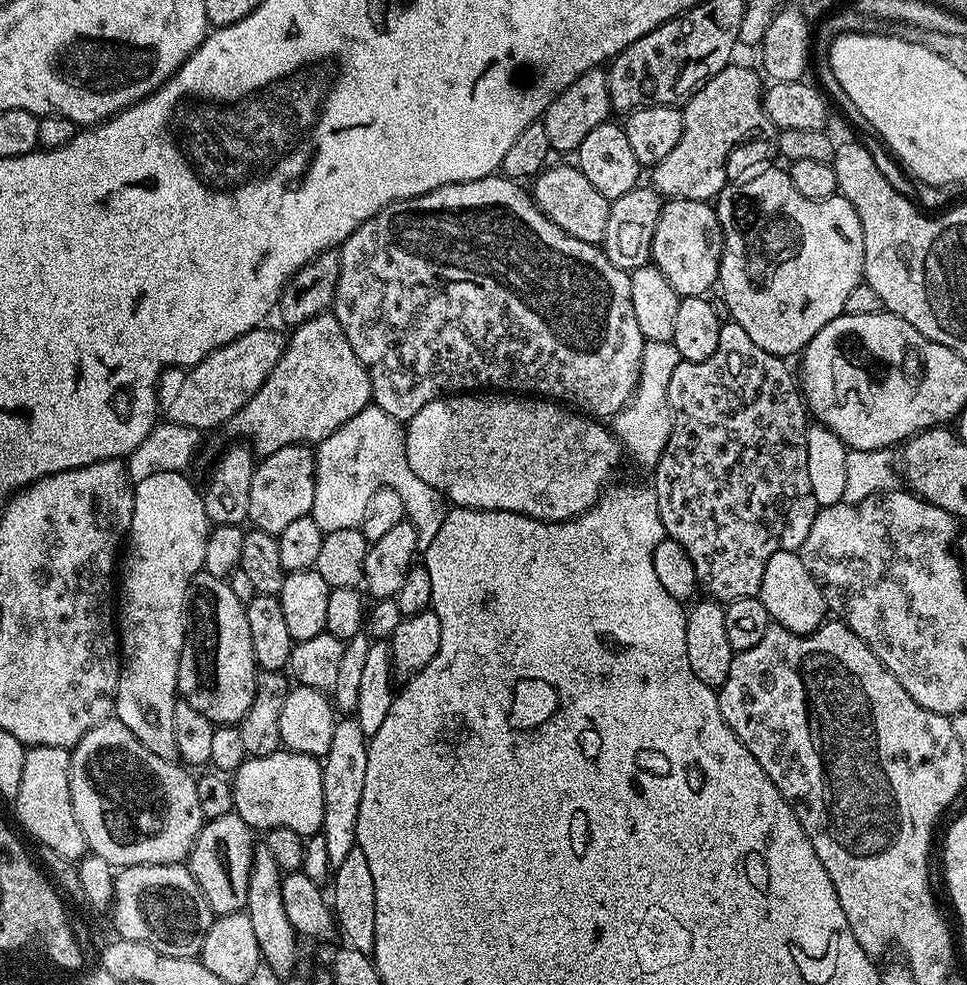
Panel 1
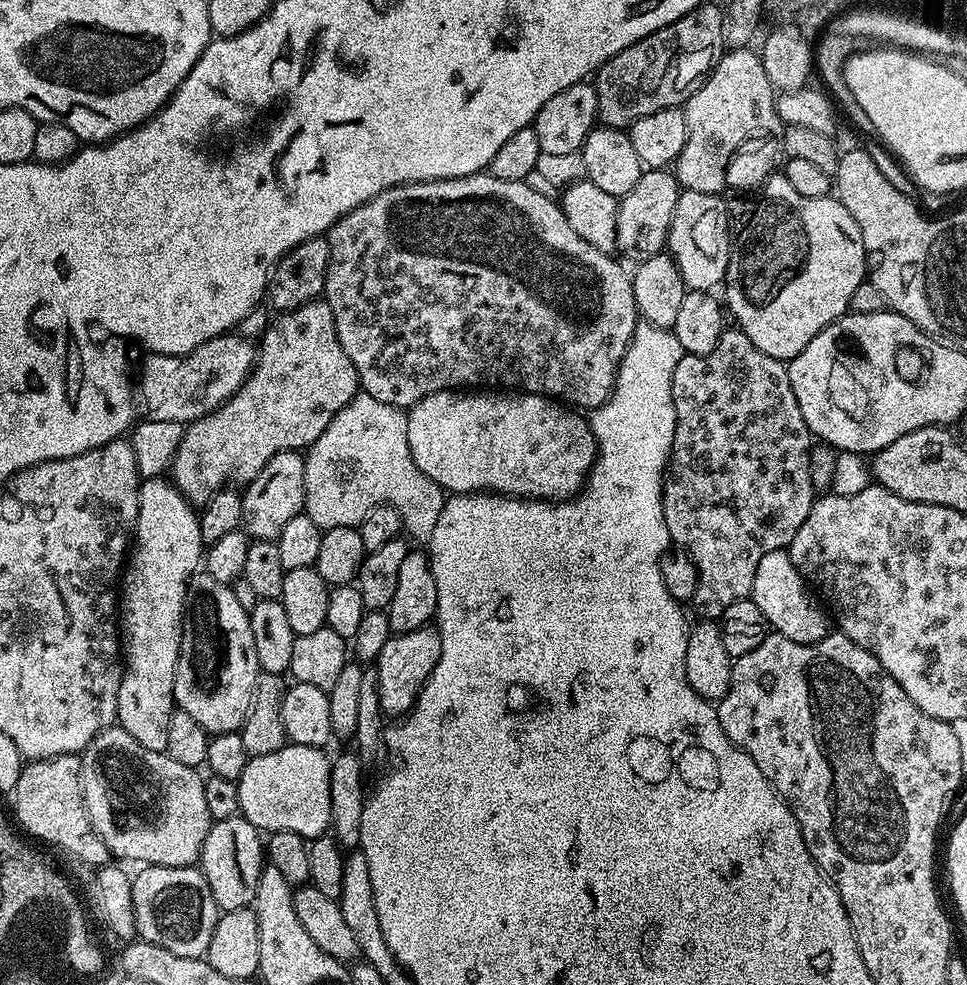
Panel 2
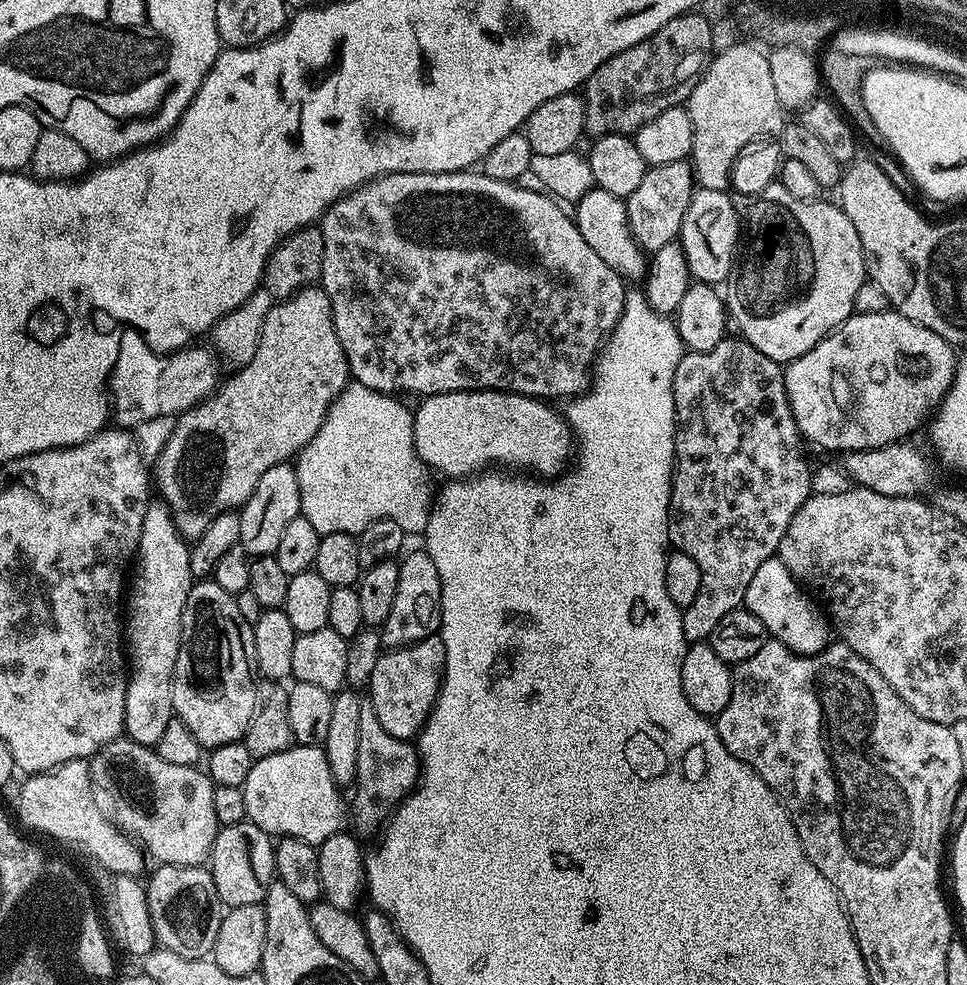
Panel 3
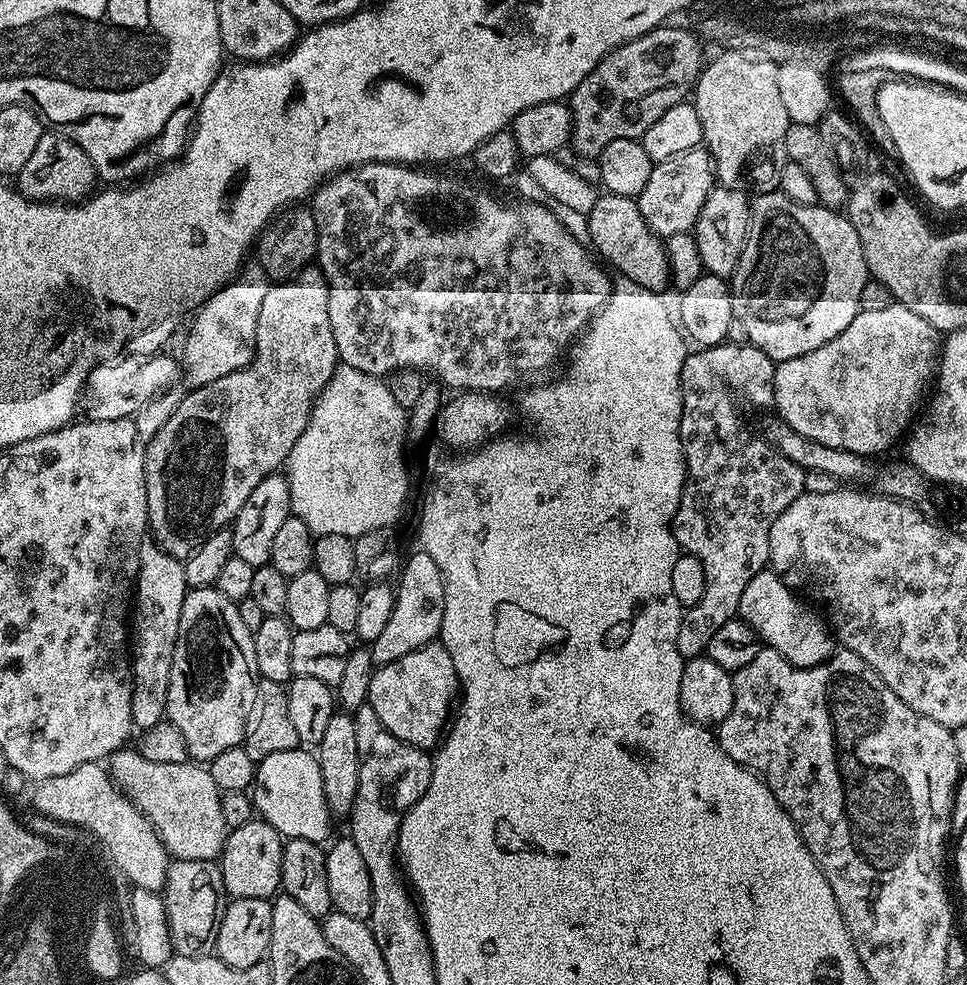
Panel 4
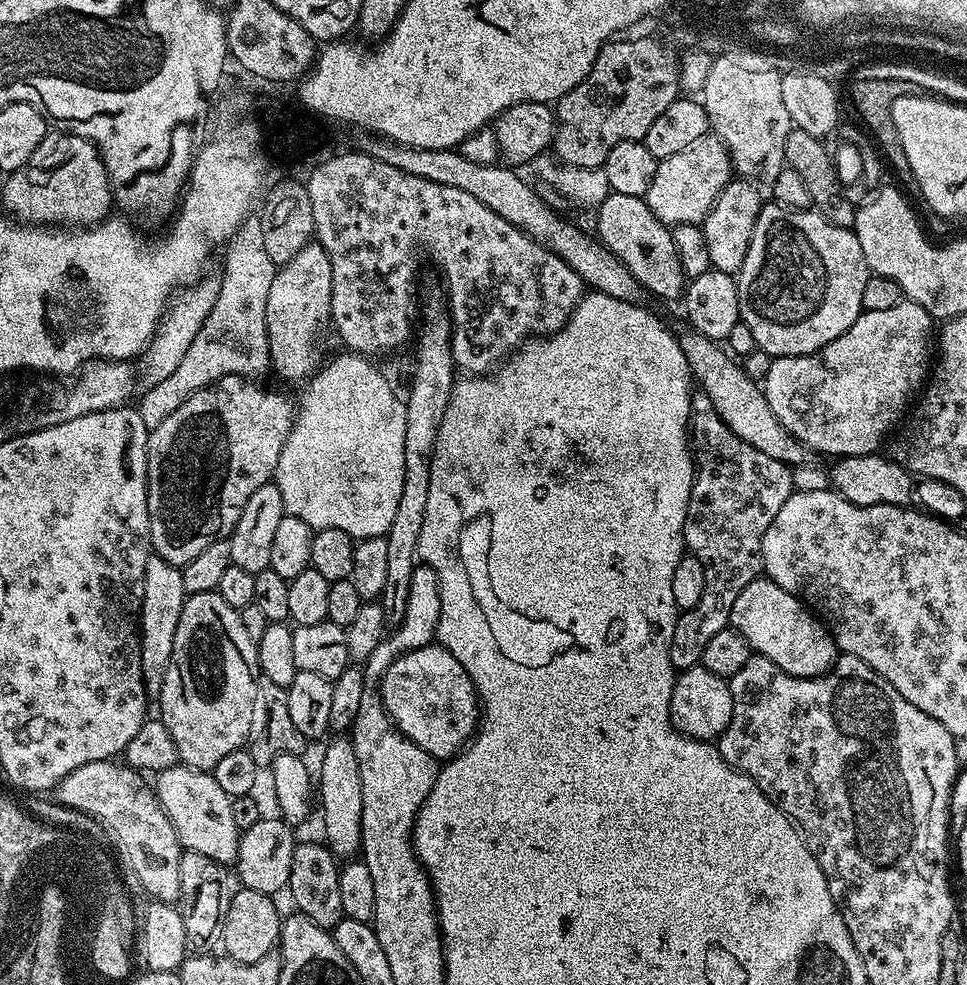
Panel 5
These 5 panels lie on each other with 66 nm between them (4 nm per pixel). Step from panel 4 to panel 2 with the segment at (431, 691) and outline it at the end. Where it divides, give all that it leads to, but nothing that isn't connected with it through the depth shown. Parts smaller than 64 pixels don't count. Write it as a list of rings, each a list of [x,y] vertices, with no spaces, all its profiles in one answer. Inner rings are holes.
[[[435,626],[398,632],[382,646],[374,662],[376,668],[376,700],[388,716],[403,718],[412,710],[424,683],[430,678],[434,666],[442,658],[442,638],[440,629]]]

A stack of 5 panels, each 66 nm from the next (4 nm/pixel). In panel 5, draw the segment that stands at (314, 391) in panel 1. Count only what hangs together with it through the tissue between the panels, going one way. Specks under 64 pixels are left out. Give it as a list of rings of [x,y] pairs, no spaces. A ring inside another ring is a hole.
[[[319,242],[302,246],[290,262],[279,265],[270,294],[266,297],[266,334],[272,359],[271,371],[284,380],[307,381],[321,367],[320,339],[332,315],[332,271],[330,258]],[[224,376],[221,380],[216,380],[213,384],[207,384],[204,388],[191,392],[158,426],[148,433],[148,517],[150,518],[150,538],[152,539],[151,551],[155,555],[161,556],[166,562],[183,566],[190,562],[190,558],[195,558],[197,554],[202,554],[210,542],[222,540],[232,535],[234,526],[238,518],[242,518],[242,510],[246,502],[250,502],[250,494],[258,490],[258,486],[269,483],[275,477],[278,458],[282,454],[282,446],[286,444],[286,438],[292,429],[292,422],[296,418],[296,408],[280,392],[263,392],[260,388],[248,388],[249,381],[242,376]]]

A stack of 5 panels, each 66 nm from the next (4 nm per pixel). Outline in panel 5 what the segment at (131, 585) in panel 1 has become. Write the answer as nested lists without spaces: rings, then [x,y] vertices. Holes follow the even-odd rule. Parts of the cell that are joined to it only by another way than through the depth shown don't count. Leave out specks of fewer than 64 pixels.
[[[149,555],[144,575],[144,597],[140,607],[140,665],[144,675],[144,689],[149,697],[159,697],[162,690],[166,666],[174,650],[174,630],[178,630],[178,618],[182,618],[185,599],[180,568],[166,562],[161,556]]]

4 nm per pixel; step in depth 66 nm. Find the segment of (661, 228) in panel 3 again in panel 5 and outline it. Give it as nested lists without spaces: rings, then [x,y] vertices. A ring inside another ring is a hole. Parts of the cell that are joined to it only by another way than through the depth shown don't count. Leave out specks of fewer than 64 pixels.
[[[712,132],[681,153],[670,154],[657,163],[646,197],[654,218],[669,226],[703,223],[718,194],[732,179],[733,170],[728,149]]]

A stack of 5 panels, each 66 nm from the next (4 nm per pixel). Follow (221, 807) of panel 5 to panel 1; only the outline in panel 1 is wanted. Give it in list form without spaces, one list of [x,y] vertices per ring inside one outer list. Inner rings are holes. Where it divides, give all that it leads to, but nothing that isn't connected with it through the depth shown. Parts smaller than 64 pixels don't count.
[[[115,718],[106,719],[98,726],[94,726],[94,730],[87,732],[78,741],[75,748],[71,749],[71,754],[72,761],[70,762],[70,770],[68,771],[68,785],[70,786],[72,817],[78,822],[78,826],[84,835],[87,851],[91,855],[110,862],[117,869],[138,866],[139,864],[178,864],[187,861],[188,854],[191,852],[196,841],[196,836],[206,823],[202,810],[198,806],[196,776],[193,773],[188,773],[191,771],[187,767],[181,766],[176,760],[158,758],[158,754],[150,754],[150,750],[146,750],[146,746],[142,746],[142,742],[138,742],[134,738],[134,734],[130,734],[130,730],[126,730],[126,726],[122,726],[122,722]]]

